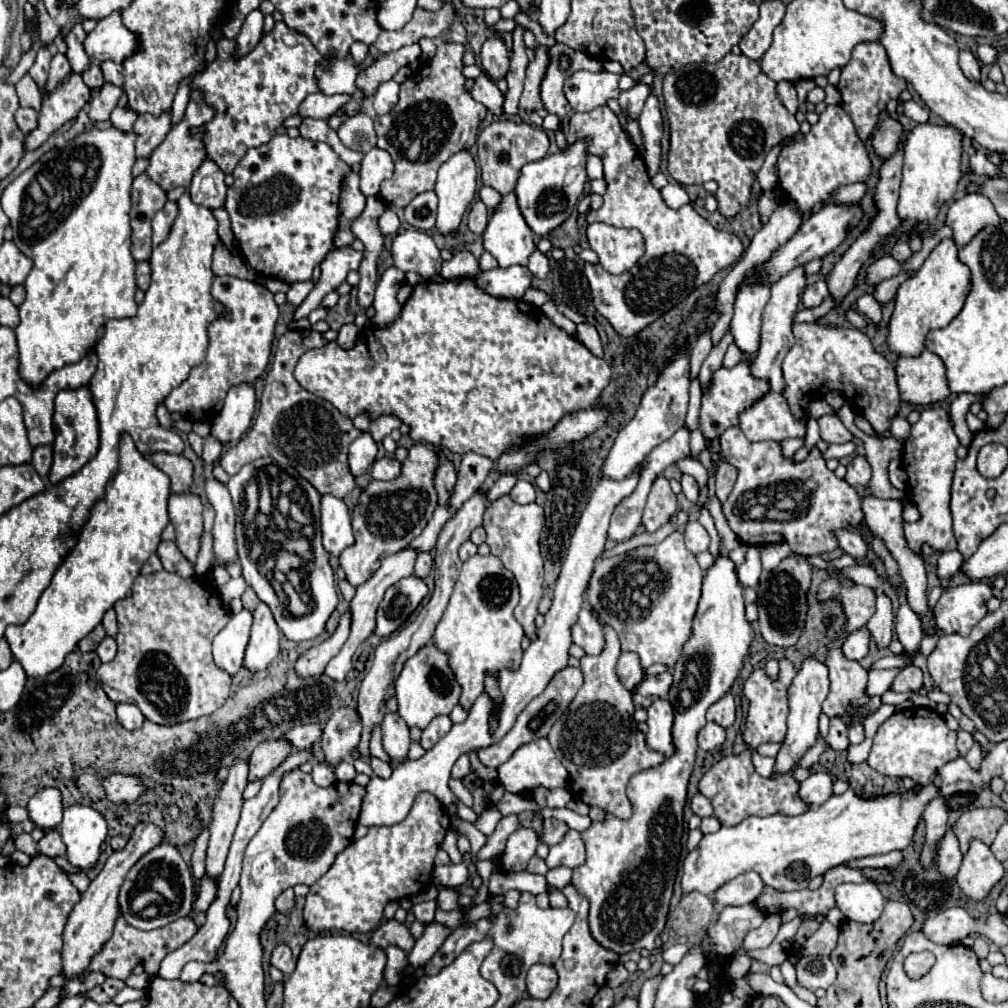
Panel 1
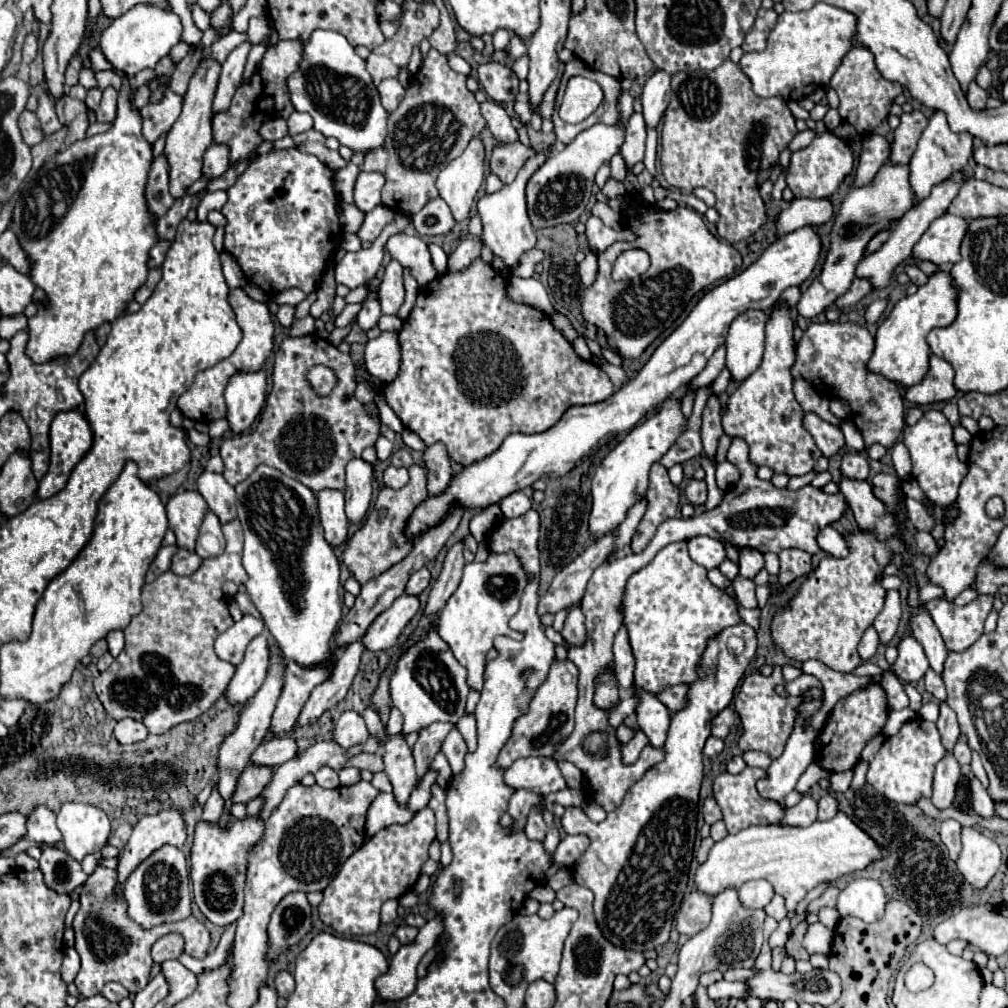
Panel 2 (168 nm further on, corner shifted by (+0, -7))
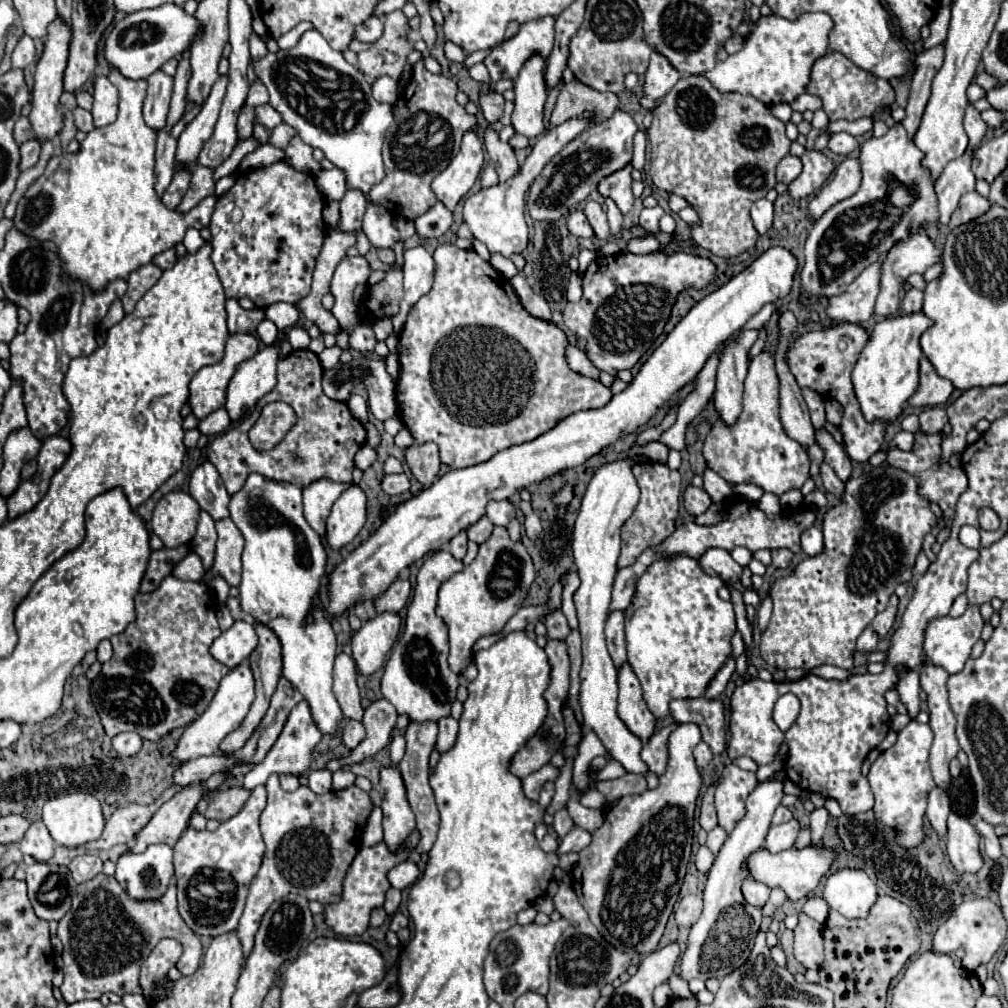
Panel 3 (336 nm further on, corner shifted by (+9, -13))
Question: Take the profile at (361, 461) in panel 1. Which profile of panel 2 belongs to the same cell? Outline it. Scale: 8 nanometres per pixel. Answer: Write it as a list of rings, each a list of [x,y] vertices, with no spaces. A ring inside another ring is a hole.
[[[351,459],[347,465],[345,513],[349,523],[361,523],[367,515],[373,495],[373,465],[363,459]]]

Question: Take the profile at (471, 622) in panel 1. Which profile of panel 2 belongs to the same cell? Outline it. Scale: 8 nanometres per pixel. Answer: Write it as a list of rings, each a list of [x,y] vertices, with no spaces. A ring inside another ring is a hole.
[[[491,553],[483,563],[467,563],[457,591],[449,597],[447,605],[439,613],[439,637],[449,643],[455,659],[469,671],[469,687],[481,691],[485,655],[493,647],[497,635],[521,639],[523,635],[513,631],[507,623],[519,611],[523,589],[531,581],[515,553]]]

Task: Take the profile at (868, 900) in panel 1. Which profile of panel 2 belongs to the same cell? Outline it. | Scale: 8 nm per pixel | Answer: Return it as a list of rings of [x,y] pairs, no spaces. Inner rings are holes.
[[[865,877],[851,879],[837,897],[837,911],[841,917],[857,917],[865,923],[881,919],[885,911],[885,891],[881,883]]]

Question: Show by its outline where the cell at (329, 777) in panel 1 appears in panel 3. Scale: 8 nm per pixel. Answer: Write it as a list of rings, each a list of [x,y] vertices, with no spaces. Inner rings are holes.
[[[320,769],[320,771],[310,771],[310,783],[308,787],[314,793],[326,793],[332,789],[332,773],[328,769]]]

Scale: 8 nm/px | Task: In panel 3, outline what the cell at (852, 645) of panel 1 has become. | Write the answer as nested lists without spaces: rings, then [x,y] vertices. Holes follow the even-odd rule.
[[[866,627],[862,631],[862,635],[858,637],[858,643],[856,643],[856,649],[862,651],[862,653],[870,653],[874,651],[878,645],[878,635],[872,631],[872,627]]]

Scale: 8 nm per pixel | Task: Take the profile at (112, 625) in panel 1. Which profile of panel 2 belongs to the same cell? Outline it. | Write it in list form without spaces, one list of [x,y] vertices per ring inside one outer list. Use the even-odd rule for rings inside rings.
[[[111,631],[107,635],[107,643],[109,643],[109,653],[113,657],[117,657],[121,653],[121,649],[123,649],[123,631]]]

